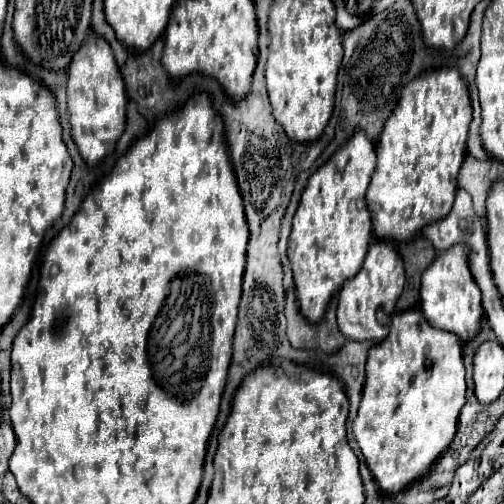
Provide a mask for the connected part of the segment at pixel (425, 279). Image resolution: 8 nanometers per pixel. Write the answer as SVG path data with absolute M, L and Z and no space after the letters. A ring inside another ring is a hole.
M452 246L450 250L444 250L436 256L432 266L422 274L420 306L422 306L426 320L434 328L442 328L442 330L456 334L460 342L470 342L478 334L480 322L484 318L482 294L470 272L466 248Z

